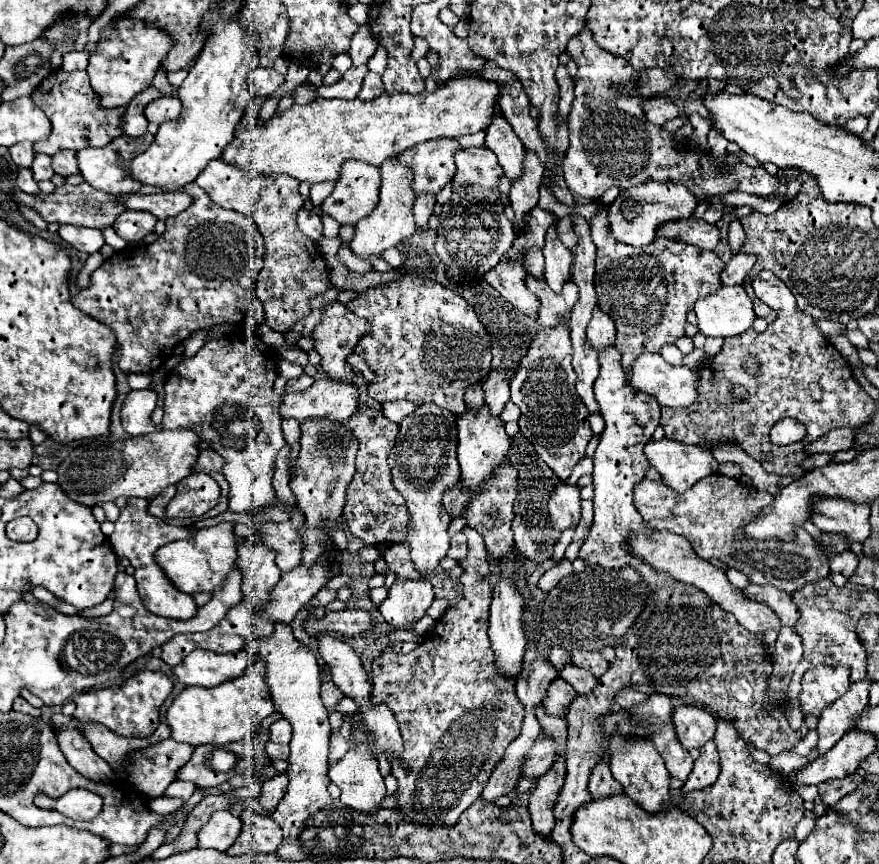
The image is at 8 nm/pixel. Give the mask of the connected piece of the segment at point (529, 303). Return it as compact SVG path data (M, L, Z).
M516 285L516 287L498 287L498 293L510 301L518 311L530 315L532 319L536 319L536 311L538 311L538 303L536 297L528 291L528 287Z

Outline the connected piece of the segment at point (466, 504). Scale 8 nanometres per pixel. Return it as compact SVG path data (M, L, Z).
M504 465L500 471L496 471L496 479L488 483L488 491L480 495L480 499L468 499L468 495L460 495L460 483L444 493L444 509L450 517L464 517L472 529L476 529L486 543L486 549L504 547L510 543L510 551L514 549L514 535L512 535L512 519L514 509L512 503L516 499L516 469L512 465Z

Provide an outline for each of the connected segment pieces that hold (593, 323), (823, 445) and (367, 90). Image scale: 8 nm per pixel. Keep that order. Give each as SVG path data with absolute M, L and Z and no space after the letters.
M596 307L594 313L592 313L592 319L590 319L590 323L588 323L586 335L588 335L588 341L592 343L592 347L594 347L596 351L602 351L602 349L614 345L616 327L614 327L612 319L610 319L608 315L604 315L604 313Z
M834 429L828 435L816 439L816 443L808 445L808 453L836 453L840 449L850 449L856 441L856 429Z
M368 71L364 77L364 83L362 83L362 89L358 93L358 99L376 99L382 93L384 93L384 83L382 83L380 75L374 71Z

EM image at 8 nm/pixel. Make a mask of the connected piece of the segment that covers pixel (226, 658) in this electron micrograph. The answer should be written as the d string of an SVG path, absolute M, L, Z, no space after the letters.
M192 651L180 665L172 667L172 675L182 685L216 687L226 679L238 677L252 661L254 657L248 651L236 651L232 655Z

